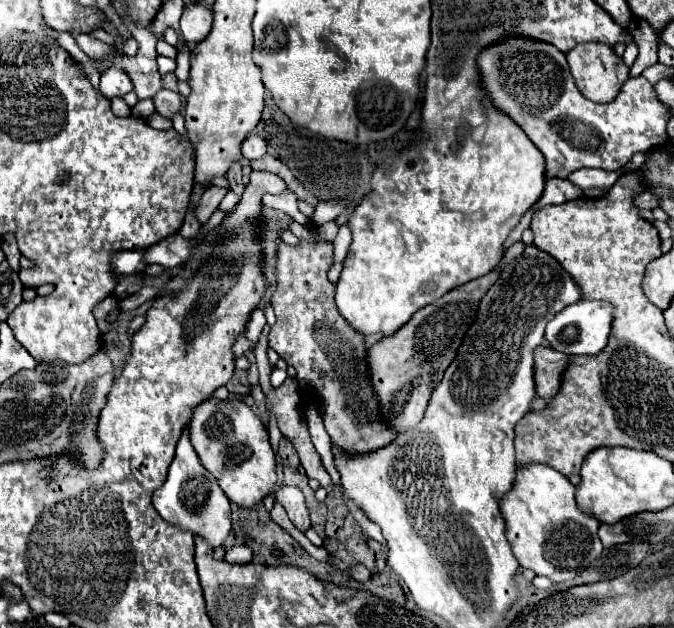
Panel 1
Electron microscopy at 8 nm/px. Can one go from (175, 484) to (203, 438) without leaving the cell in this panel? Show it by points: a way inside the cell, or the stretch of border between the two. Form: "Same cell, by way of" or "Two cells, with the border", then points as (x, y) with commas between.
Two cells, with the border (186, 429), (188, 429), (191, 444), (199, 457), (199, 462), (217, 481), (221, 490), (229, 498), (230, 503)

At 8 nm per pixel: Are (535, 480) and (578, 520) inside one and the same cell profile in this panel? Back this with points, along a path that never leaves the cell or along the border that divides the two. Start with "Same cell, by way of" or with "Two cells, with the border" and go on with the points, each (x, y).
Same cell, by way of (565, 511), (578, 519)

